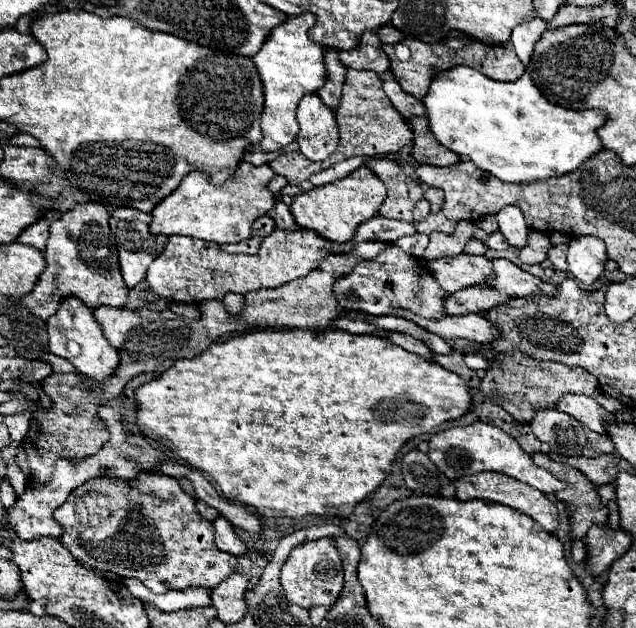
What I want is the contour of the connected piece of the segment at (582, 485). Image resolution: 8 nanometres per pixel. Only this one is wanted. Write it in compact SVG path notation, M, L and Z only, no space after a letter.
M534 453L534 463L556 475L558 479L566 481L568 487L564 491L556 493L556 499L562 501L562 505L572 515L572 539L580 539L588 533L592 525L604 525L608 521L608 507L602 503L596 485L578 469L568 467L564 463L558 463L550 459L548 453Z

